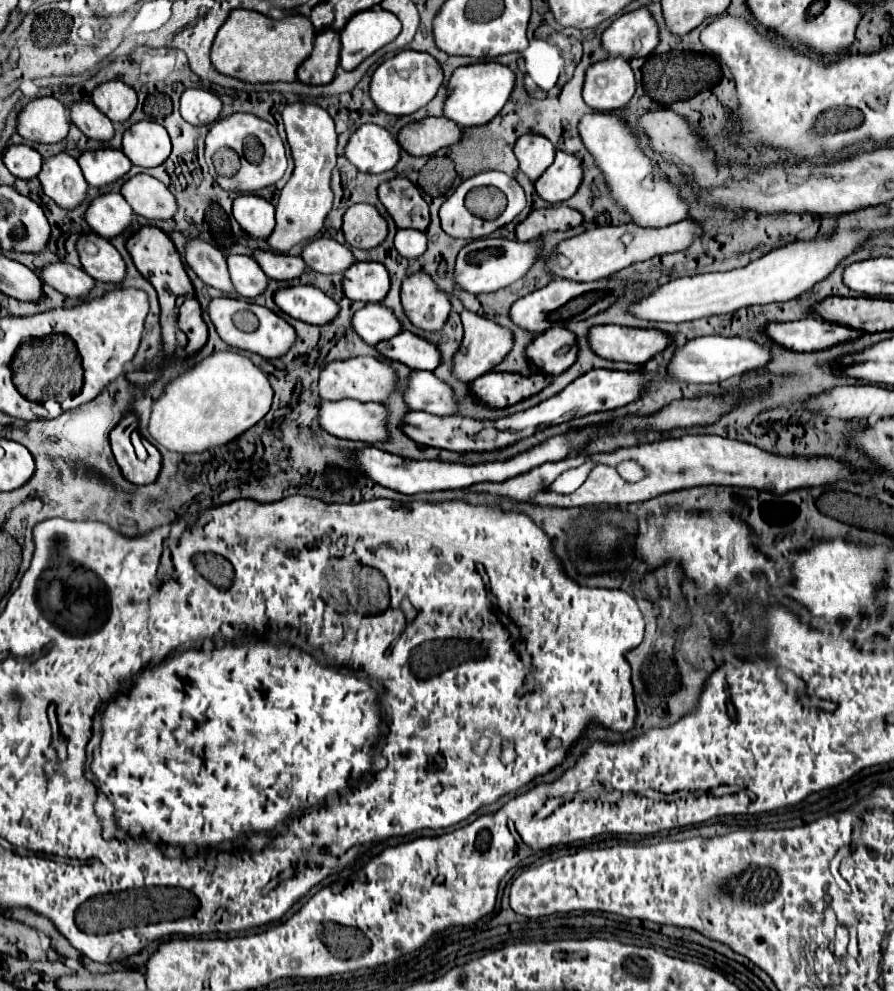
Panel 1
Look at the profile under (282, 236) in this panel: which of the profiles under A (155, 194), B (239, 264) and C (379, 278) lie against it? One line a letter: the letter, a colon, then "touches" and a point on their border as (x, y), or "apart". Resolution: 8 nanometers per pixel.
A: apart
B: apart
C: apart

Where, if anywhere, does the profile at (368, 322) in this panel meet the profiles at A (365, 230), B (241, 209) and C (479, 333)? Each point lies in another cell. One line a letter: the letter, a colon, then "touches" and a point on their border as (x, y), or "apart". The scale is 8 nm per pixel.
A: apart
B: apart
C: apart

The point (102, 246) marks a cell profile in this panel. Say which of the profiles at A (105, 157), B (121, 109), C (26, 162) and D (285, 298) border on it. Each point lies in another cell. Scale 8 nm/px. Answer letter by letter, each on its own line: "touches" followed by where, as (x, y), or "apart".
A: apart
B: apart
C: apart
D: apart

